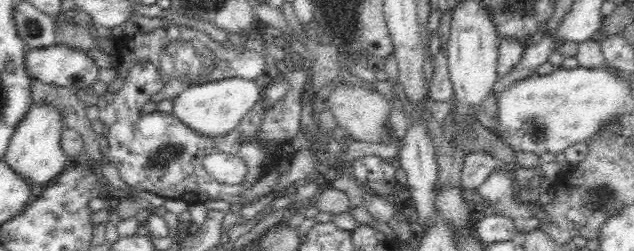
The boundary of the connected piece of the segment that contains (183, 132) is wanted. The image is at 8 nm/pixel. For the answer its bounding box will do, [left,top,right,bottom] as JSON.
[98,63,285,206]

